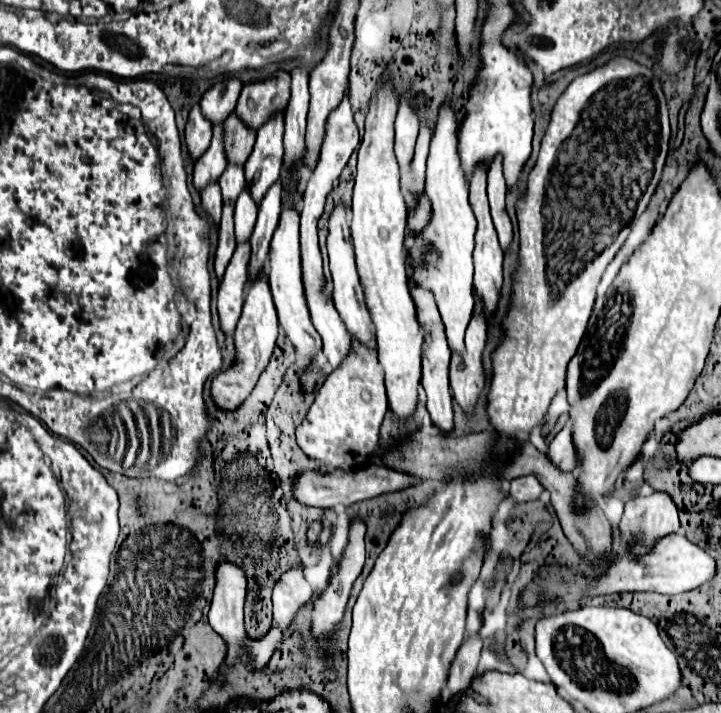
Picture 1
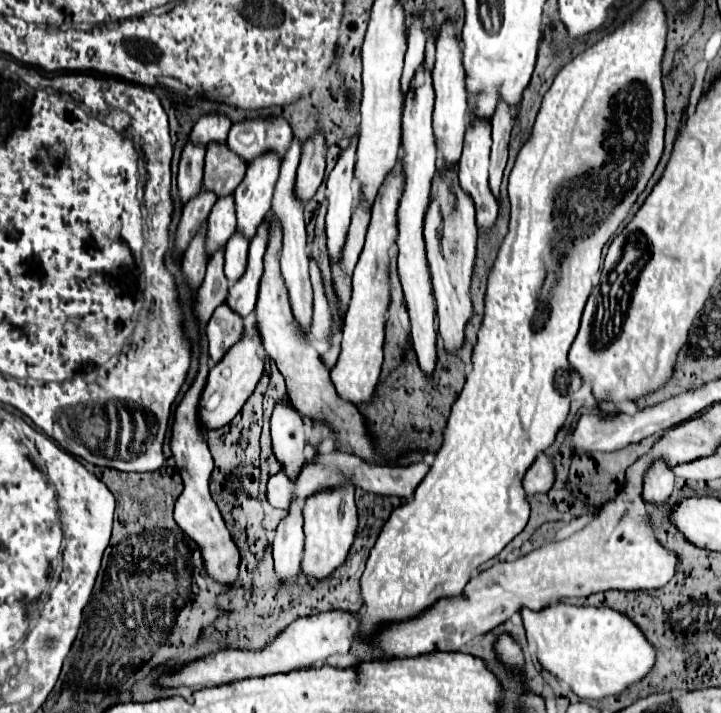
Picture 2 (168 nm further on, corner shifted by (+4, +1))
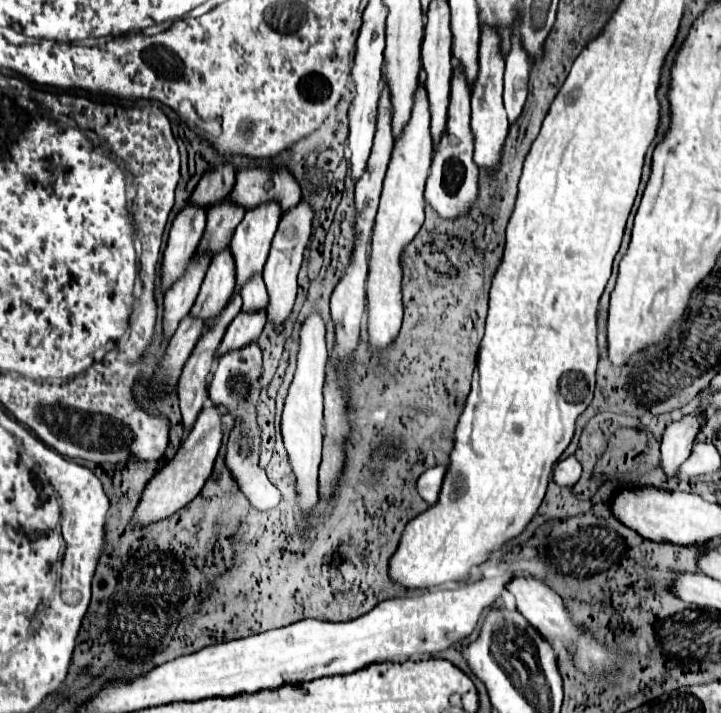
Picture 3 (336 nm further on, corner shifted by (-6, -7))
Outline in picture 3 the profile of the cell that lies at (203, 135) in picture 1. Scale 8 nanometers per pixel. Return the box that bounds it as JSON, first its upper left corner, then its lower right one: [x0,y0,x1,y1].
[162,200,206,290]

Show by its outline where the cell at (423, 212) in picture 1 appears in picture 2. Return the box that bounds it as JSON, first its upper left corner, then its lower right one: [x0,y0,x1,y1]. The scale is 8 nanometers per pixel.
[398,62,438,376]

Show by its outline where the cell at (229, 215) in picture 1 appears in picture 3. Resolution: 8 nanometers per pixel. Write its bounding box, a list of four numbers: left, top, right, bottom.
[178,294,242,432]

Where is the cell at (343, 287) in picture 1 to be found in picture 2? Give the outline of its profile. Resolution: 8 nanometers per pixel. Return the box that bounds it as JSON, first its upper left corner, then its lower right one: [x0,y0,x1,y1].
[326,142,358,260]

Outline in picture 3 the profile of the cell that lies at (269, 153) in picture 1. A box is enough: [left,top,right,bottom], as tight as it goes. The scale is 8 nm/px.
[232,202,282,292]

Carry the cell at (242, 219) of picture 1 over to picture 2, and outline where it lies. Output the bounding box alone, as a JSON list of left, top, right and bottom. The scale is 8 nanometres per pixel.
[224,232,248,284]

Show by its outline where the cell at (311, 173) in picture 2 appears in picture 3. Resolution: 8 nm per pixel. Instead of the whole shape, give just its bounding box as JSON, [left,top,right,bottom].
[264,200,316,330]

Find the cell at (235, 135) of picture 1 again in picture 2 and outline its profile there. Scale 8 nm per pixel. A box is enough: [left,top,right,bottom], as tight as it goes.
[204,146,246,198]

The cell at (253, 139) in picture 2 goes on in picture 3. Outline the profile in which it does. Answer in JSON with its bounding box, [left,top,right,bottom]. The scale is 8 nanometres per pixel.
[232,166,302,212]

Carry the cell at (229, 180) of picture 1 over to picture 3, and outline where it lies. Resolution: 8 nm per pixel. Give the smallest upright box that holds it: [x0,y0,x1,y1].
[192,246,234,320]

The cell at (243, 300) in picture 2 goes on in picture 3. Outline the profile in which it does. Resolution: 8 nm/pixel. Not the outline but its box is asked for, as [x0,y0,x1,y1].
[218,310,266,354]

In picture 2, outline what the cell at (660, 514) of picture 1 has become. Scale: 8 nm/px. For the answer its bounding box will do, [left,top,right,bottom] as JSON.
[644,460,674,502]

